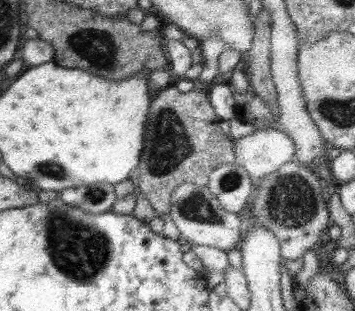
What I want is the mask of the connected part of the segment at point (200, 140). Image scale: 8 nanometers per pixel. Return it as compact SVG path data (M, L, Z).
M171 84L165 89L157 89L153 95L148 122L146 122L146 134L144 134L144 150L140 154L140 164L135 169L134 182L137 192L144 194L156 214L166 216L170 212L170 196L180 184L190 182L196 186L207 186L210 172L221 164L236 163L236 155L234 155L230 135L226 135L220 128L219 124L222 120L216 116L206 91L192 89L184 93Z

